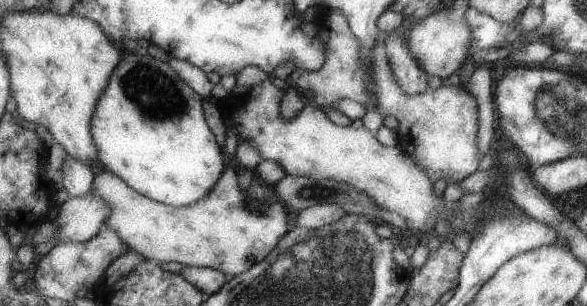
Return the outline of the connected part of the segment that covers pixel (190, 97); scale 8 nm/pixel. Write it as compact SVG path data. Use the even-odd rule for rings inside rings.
M133 53L122 55L120 63L114 67L108 85L104 87L104 93L100 95L100 99L96 101L92 119L90 119L90 135L98 153L98 166L103 170L108 170L115 177L118 177L125 185L128 185L133 191L144 195L144 197L152 199L158 203L162 203L172 207L188 207L192 203L198 203L202 197L206 197L210 193L210 189L218 183L218 177L222 175L227 159L224 151L216 143L216 139L210 131L206 119L204 117L204 109L202 109L202 98L200 98L194 89L188 87L184 81L179 79L179 76L167 65L160 61L152 59L148 54L136 56Z

